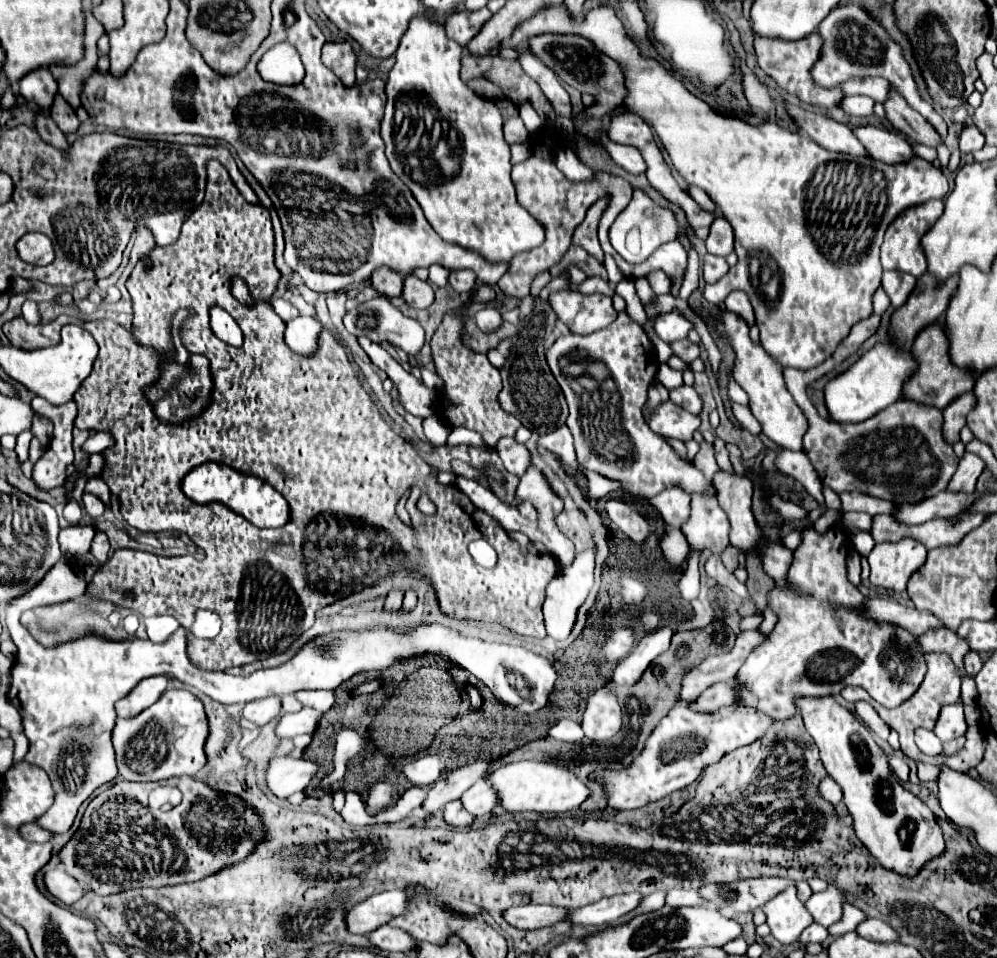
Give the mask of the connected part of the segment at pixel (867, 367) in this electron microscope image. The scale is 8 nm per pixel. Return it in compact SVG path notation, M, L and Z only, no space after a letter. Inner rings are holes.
M889 343L875 345L847 371L827 381L825 407L829 411L829 419L835 423L859 423L873 417L877 411L889 407L901 397L901 385L909 379L913 367L915 361L907 349L895 349Z

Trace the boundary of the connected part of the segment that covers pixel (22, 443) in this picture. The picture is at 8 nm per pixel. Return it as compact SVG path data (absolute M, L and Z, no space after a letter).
M23 431L17 435L17 455L19 455L19 461L25 461L27 459L27 449L29 449L29 441L33 439L33 433L31 431Z

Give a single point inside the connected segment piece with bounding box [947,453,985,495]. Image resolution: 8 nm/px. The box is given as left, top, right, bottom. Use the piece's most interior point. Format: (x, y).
(970, 467)

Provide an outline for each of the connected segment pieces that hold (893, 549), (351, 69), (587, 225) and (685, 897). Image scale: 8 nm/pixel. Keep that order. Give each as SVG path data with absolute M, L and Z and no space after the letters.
M903 539L901 543L875 545L867 559L871 565L871 585L905 591L909 577L927 561L927 549L913 539Z
M347 41L339 43L325 43L323 45L323 63L331 69L343 85L355 85L355 53Z
M599 197L591 205L591 211L587 211L585 221L577 227L577 231L573 235L573 245L583 247L599 263L603 263L603 251L601 251L601 245L599 245L599 239L597 239L597 225L599 225L599 219L601 219L603 211L607 209L607 205L609 205L609 197Z
M669 891L669 895L665 897L665 905L671 907L681 907L681 905L697 905L703 899L695 893L695 891Z

